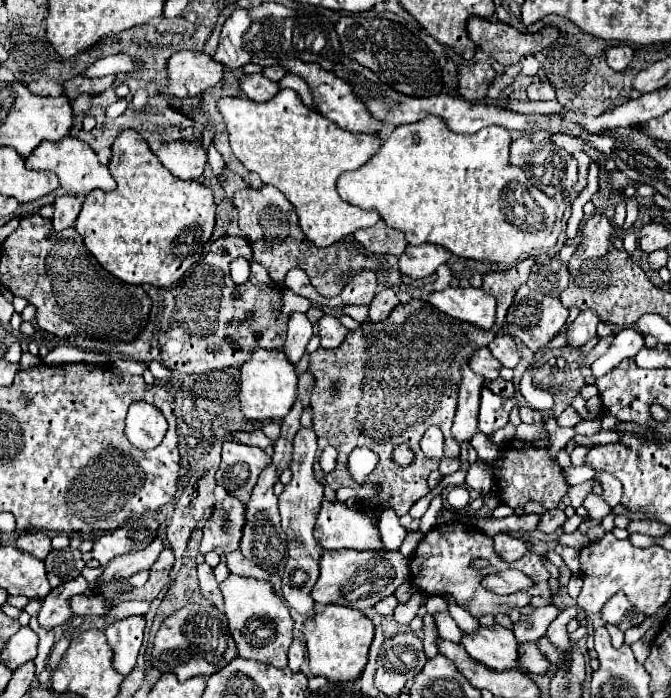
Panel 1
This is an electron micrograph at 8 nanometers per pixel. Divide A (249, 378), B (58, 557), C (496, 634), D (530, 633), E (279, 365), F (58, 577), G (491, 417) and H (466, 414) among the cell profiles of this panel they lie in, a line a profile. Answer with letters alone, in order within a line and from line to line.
A E
B F
C
D
G
H

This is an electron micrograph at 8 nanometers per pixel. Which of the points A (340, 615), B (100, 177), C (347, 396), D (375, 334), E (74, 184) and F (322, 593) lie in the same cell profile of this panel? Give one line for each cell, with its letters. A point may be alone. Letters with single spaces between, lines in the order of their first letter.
A
B E
C D
F

